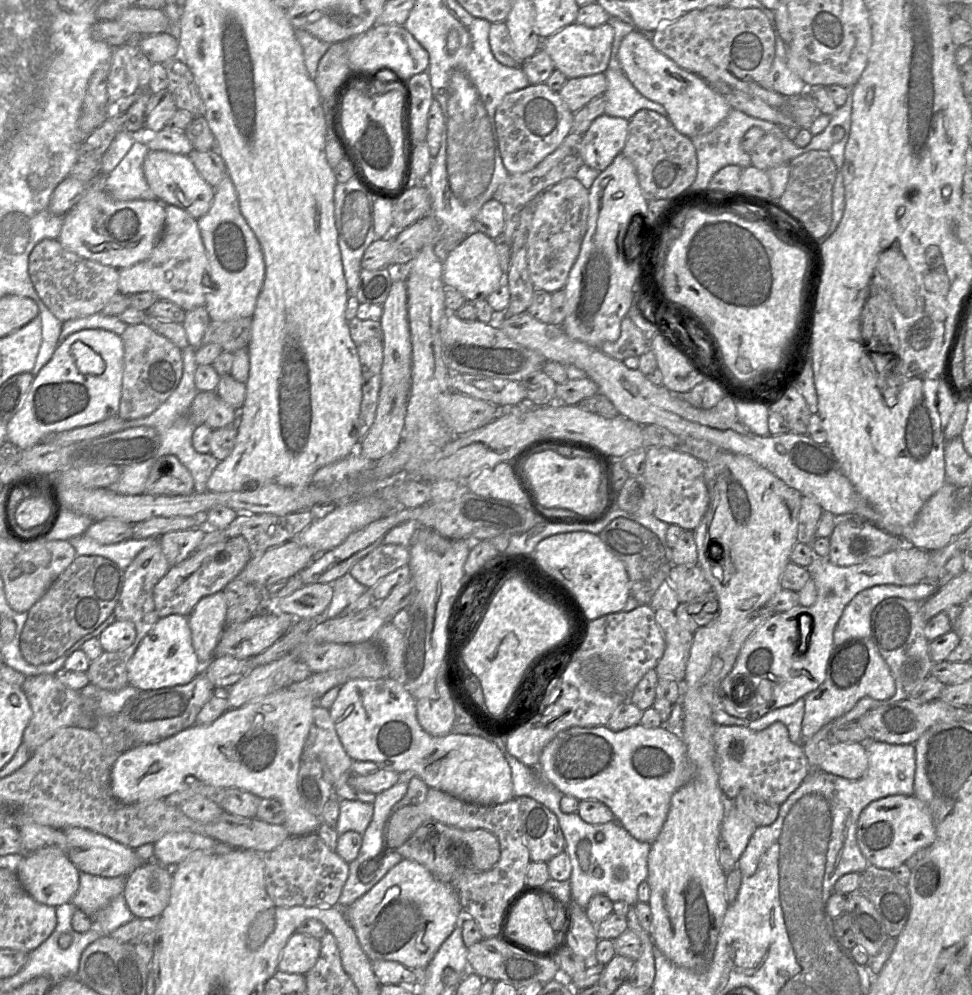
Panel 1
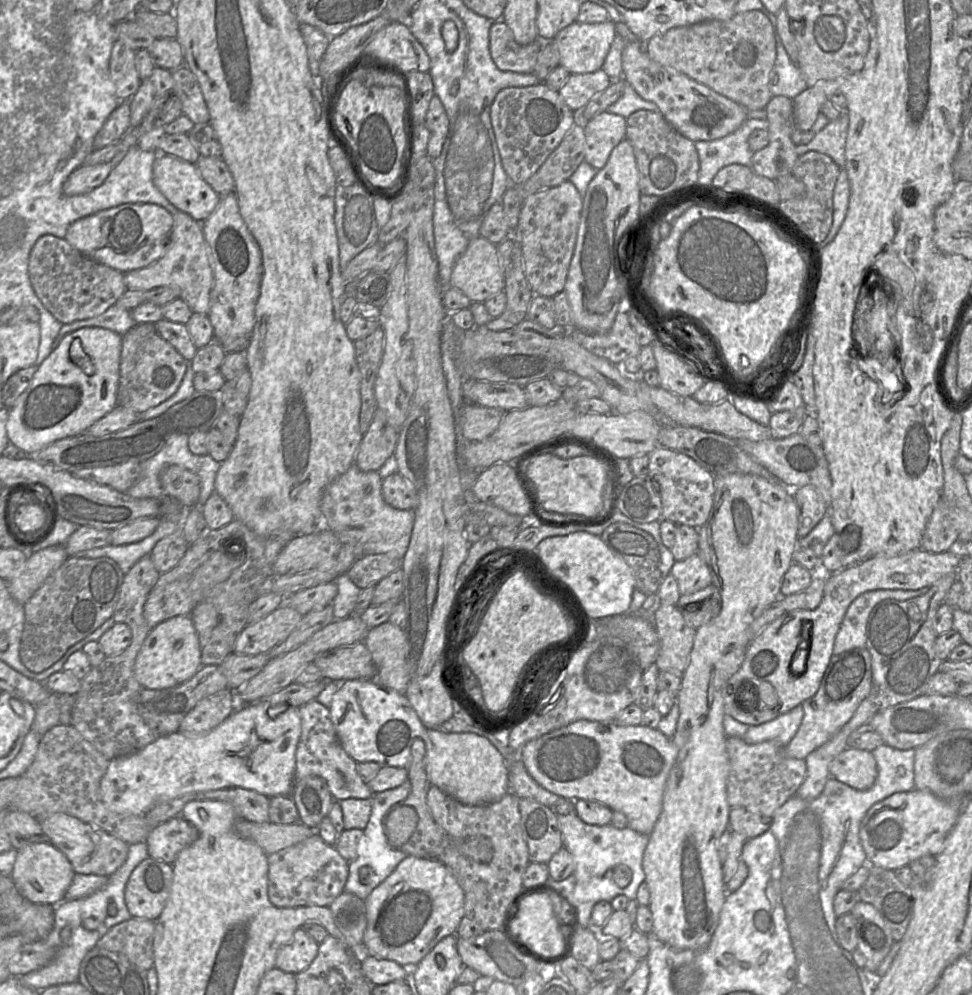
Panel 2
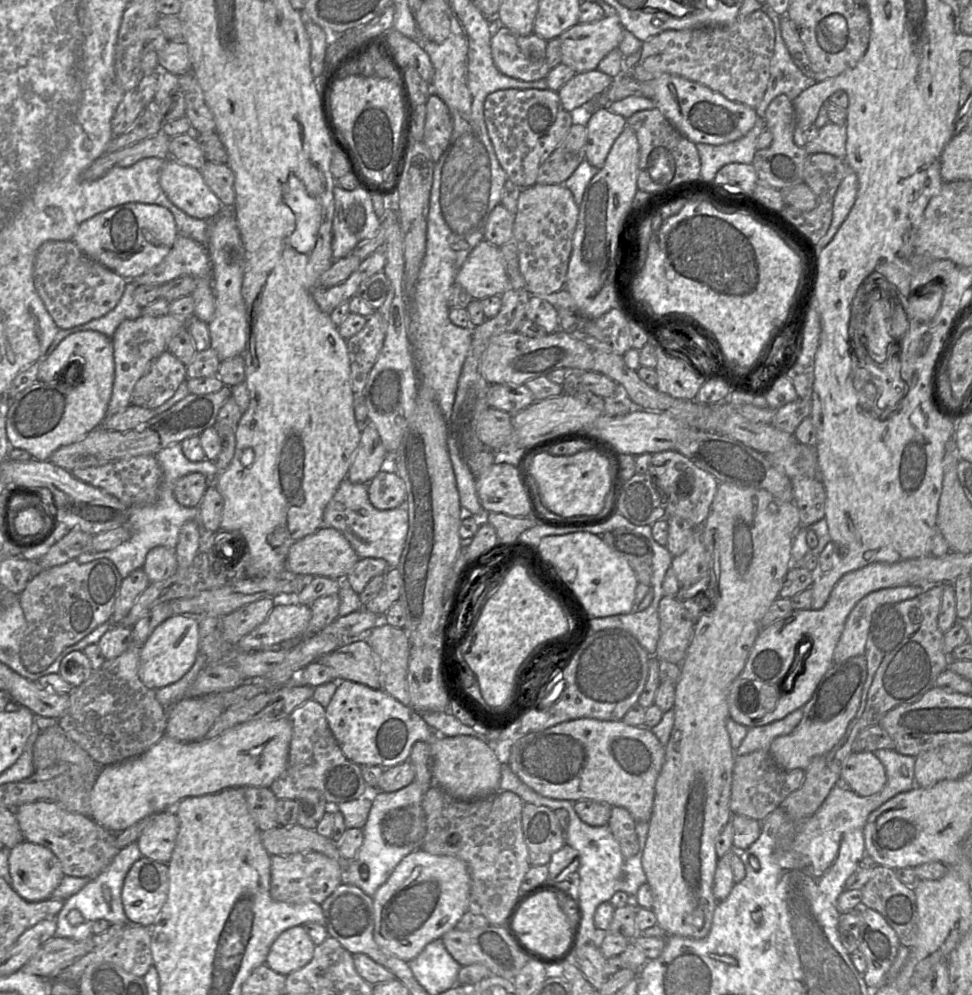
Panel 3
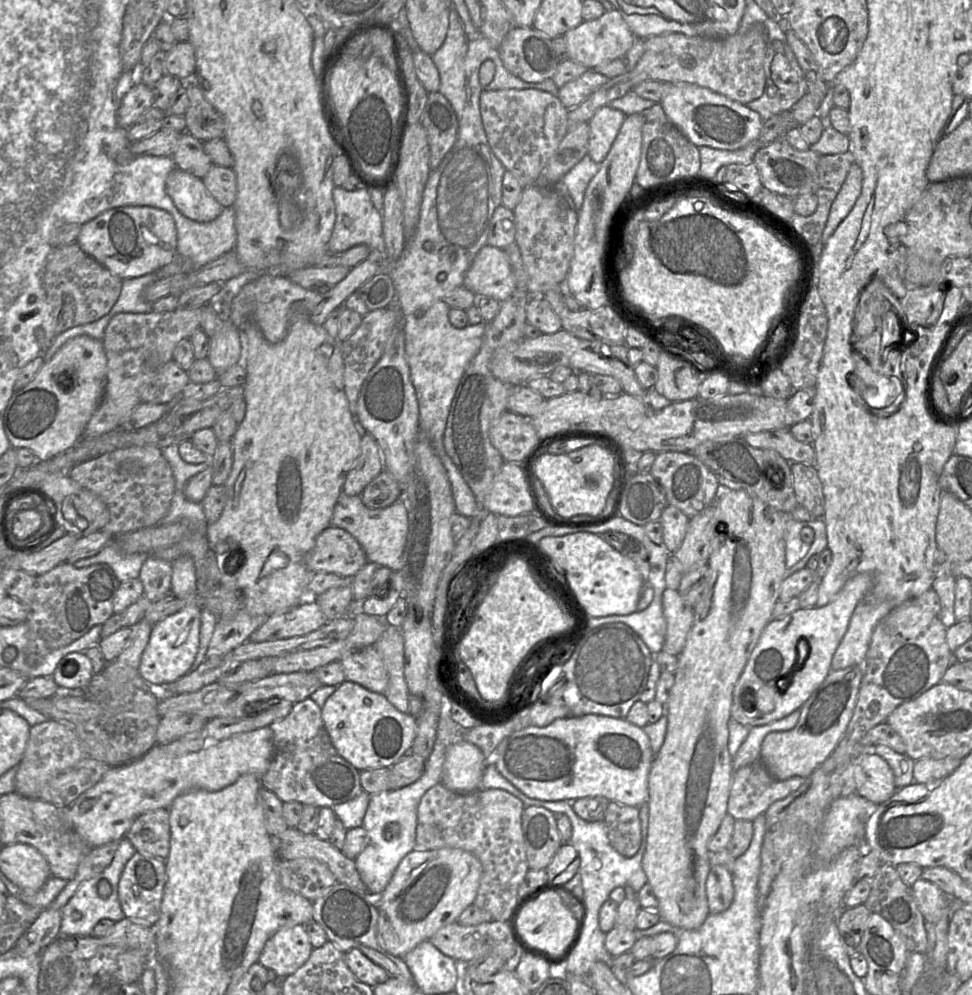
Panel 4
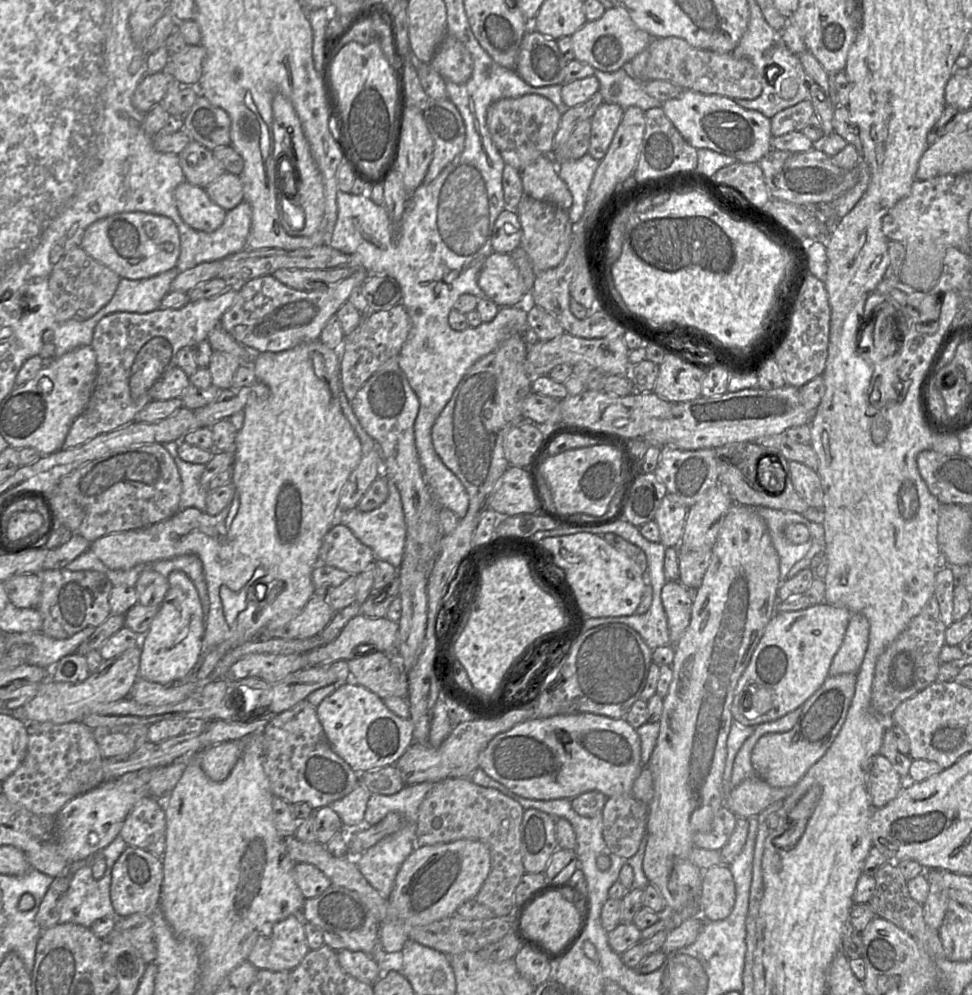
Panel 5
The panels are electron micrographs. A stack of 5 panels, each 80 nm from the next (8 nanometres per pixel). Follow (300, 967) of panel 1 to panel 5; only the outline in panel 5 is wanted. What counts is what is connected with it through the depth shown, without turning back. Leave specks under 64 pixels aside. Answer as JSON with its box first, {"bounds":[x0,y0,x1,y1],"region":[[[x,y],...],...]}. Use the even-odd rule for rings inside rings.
{"bounds":[247,915,310,972],"region":[[[300,915],[276,923],[268,934],[258,938],[247,962],[259,970],[291,972],[310,951],[304,924]]]}

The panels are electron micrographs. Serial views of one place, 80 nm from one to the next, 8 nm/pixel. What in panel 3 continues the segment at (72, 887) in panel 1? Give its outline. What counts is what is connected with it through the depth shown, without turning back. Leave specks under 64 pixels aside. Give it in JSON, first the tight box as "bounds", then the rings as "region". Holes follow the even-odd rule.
{"bounds":[8,841,65,902],"region":[[[27,841],[10,849],[8,865],[12,888],[28,902],[50,899],[65,876],[51,850]]]}

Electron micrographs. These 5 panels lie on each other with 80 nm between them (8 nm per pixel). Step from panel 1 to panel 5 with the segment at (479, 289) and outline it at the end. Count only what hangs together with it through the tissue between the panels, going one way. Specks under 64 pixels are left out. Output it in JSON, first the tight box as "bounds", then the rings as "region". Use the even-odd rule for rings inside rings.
{"bounds":[477,252,527,307],"region":[[[492,252],[477,282],[485,296],[499,307],[518,306],[527,301],[522,276],[510,254]]]}

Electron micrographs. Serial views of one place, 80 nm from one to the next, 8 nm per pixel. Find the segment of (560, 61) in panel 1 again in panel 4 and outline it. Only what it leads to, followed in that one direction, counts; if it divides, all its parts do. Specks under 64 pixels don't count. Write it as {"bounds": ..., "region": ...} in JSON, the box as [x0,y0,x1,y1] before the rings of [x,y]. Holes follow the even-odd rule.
{"bounds":[563,8,636,70],"region":[[[615,8],[611,11],[605,11],[595,20],[583,20],[577,27],[567,31],[563,36],[567,46],[568,59],[589,70],[617,58],[622,58],[636,39],[620,12]]]}

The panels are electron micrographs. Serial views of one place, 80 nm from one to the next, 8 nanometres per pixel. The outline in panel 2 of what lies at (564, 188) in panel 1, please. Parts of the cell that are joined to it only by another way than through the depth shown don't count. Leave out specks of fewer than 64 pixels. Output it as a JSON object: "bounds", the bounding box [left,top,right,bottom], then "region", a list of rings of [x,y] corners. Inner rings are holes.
{"bounds":[514,180,583,298],"region":[[[569,180],[532,194],[523,201],[514,238],[521,246],[525,276],[534,295],[553,298],[564,290],[582,205],[583,197]]]}

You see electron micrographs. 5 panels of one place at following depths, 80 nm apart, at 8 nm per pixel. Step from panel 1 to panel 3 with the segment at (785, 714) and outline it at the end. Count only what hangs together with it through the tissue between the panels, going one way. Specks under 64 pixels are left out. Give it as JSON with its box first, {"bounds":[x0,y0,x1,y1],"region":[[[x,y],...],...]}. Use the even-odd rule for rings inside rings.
{"bounds":[735,709,803,755],"region":[[[802,709],[795,710],[781,720],[748,729],[735,755],[746,755],[755,751],[769,752],[770,745],[775,738],[790,734],[800,723],[803,716]]]}

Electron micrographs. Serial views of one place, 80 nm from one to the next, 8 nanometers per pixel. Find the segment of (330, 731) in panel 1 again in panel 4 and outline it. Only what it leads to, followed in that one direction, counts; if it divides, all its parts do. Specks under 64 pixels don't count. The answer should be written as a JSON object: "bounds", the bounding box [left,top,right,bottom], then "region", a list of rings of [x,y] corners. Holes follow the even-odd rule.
{"bounds":[261,698,361,808],"region":[[[310,698],[295,703],[290,713],[283,719],[269,725],[273,732],[274,755],[266,773],[261,777],[261,786],[273,792],[283,803],[300,802],[319,808],[346,802],[361,791],[360,771],[342,758],[334,748],[325,729],[321,708]]]}

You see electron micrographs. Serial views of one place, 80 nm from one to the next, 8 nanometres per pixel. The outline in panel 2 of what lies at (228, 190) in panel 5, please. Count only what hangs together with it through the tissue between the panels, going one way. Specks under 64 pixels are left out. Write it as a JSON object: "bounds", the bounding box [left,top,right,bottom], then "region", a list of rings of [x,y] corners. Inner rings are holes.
{"bounds":[194,155,235,196],"region":[[[200,155],[194,165],[196,165],[201,177],[220,196],[235,192],[233,176],[222,158]]]}

